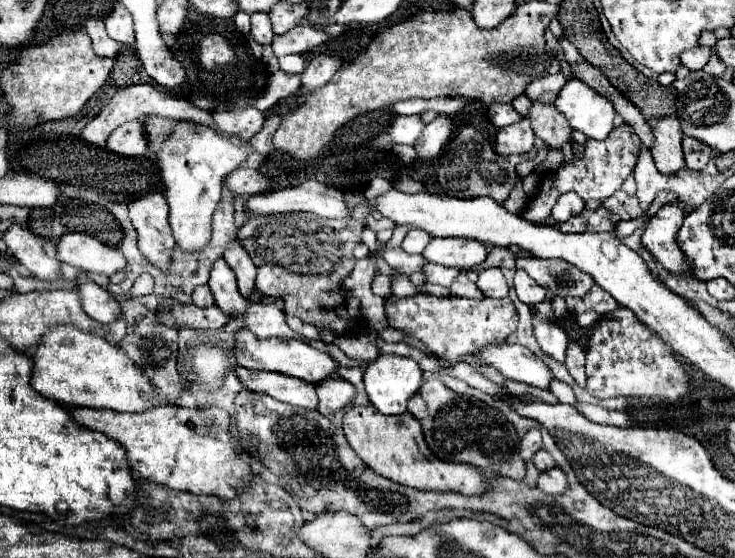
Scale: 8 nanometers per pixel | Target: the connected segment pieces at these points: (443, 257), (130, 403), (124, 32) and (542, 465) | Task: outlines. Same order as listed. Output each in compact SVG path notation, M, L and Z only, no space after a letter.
M432 238L422 256L434 264L470 270L486 260L488 248L470 238Z
M74 326L54 328L34 352L32 386L42 396L72 408L110 408L116 412L144 412L154 408L156 390L150 376L140 370L118 346L82 332Z
M120 2L114 6L114 12L106 18L106 30L108 36L120 44L134 44L134 24L130 20L130 12L126 12Z
M538 450L536 454L534 454L534 464L536 464L536 468L540 470L540 472L544 472L544 470L550 470L550 468L554 468L556 464L554 464L554 458L546 452L546 450Z

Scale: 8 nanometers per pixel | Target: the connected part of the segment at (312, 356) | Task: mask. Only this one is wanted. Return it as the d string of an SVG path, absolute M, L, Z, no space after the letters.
M238 330L234 336L234 356L238 364L248 370L282 372L286 376L294 376L310 384L318 384L328 376L338 376L338 364L326 352L318 352L310 344L296 338L258 338L250 330Z

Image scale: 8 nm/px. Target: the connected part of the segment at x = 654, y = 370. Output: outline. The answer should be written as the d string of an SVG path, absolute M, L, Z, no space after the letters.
M618 308L608 320L600 320L594 328L586 352L586 376L588 392L600 400L616 396L676 400L688 392L686 368L666 342L628 308Z

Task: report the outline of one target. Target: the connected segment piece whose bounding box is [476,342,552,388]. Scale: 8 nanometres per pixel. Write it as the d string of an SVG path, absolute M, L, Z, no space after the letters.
M486 344L476 354L478 364L494 366L498 372L502 372L506 378L524 382L530 386L548 388L550 384L550 372L546 364L530 352L526 346L518 344Z

